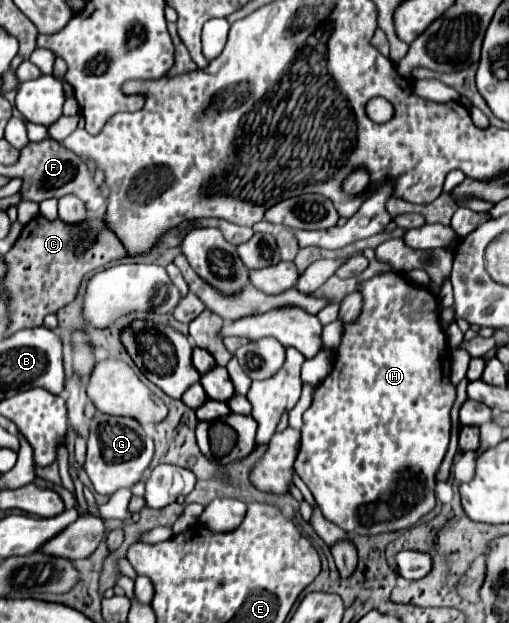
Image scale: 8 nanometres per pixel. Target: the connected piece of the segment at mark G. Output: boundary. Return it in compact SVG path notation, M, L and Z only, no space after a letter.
M96 411L90 419L88 433L88 453L86 453L86 473L100 495L112 495L122 487L132 487L140 481L142 471L150 465L154 455L154 443L144 433L142 425L132 417L114 417Z

